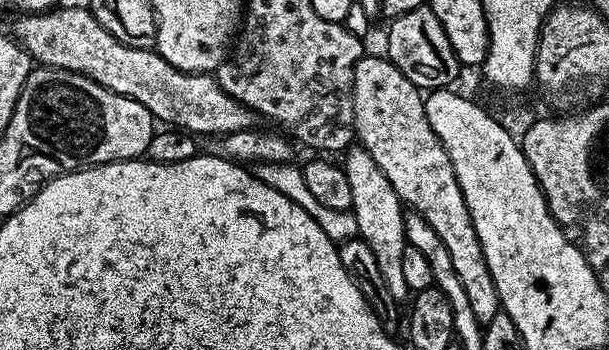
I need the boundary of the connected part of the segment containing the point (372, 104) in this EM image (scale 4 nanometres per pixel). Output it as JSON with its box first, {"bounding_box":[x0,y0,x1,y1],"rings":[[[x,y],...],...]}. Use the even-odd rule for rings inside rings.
{"bounding_box":[350,53,502,325],"rings":[[[368,53],[358,61],[350,92],[355,138],[359,146],[368,151],[370,157],[374,157],[374,165],[386,173],[386,181],[390,181],[394,193],[405,208],[423,217],[430,229],[438,233],[466,289],[470,309],[483,325],[494,321],[494,317],[502,310],[498,289],[494,289],[494,277],[490,277],[484,251],[480,247],[446,149],[442,141],[438,141],[434,129],[430,129],[430,121],[426,121],[424,100],[420,88],[410,82],[387,57],[380,56],[379,59]]]}

